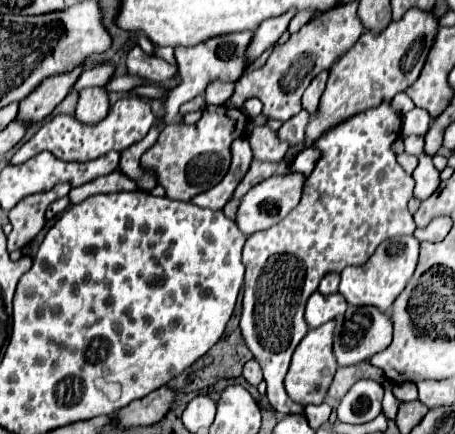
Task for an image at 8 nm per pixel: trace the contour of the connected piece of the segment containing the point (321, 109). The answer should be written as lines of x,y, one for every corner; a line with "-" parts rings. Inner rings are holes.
411,8
403,14
403,18
399,22
391,22
381,34
377,34
377,36
363,34
361,40
357,40
357,44
345,56
341,56
341,60
337,60
337,64
333,64
333,68
329,70
325,92
321,96
316,113
309,120
309,128
305,129
305,142
299,146
290,147
285,158
291,160
301,148
310,147
323,132
327,132
331,126
335,126
337,120
345,120
345,116
353,116
353,112
363,112
363,110
375,108
381,102
389,102
397,92
405,92
419,78
419,72
427,58
427,52
433,44
435,32
437,32
437,18
433,16
433,12
423,12
423,10

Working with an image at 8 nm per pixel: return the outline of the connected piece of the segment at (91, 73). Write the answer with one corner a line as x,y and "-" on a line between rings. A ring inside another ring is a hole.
109,64
97,66
97,68
93,68
93,70
85,70
85,72
79,76
79,80
75,82
73,90
75,90
75,92
81,92
81,90
85,90
85,88
89,88
89,86
105,86
107,80
109,80
109,76
111,76
111,72
113,72
113,66
109,66

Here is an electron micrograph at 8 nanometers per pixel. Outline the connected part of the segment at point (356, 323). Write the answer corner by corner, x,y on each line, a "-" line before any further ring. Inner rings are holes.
349,306
347,312
337,318
337,328
335,328
333,350
339,366
351,366
369,360
373,354
381,352
385,346
391,344
391,334
393,334
393,322
385,312
373,306
361,306
361,308

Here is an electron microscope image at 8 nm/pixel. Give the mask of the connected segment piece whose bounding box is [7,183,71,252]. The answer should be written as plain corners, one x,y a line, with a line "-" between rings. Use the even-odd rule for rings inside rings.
58,184
51,192
41,192
41,194
27,196
23,202
19,202
9,212
9,220
13,224
13,232
9,234
9,242
7,242
9,252
21,250
23,246
27,246
41,232
41,228
45,226
47,206
51,202
55,202
57,198
67,196
69,190
71,190
69,184

